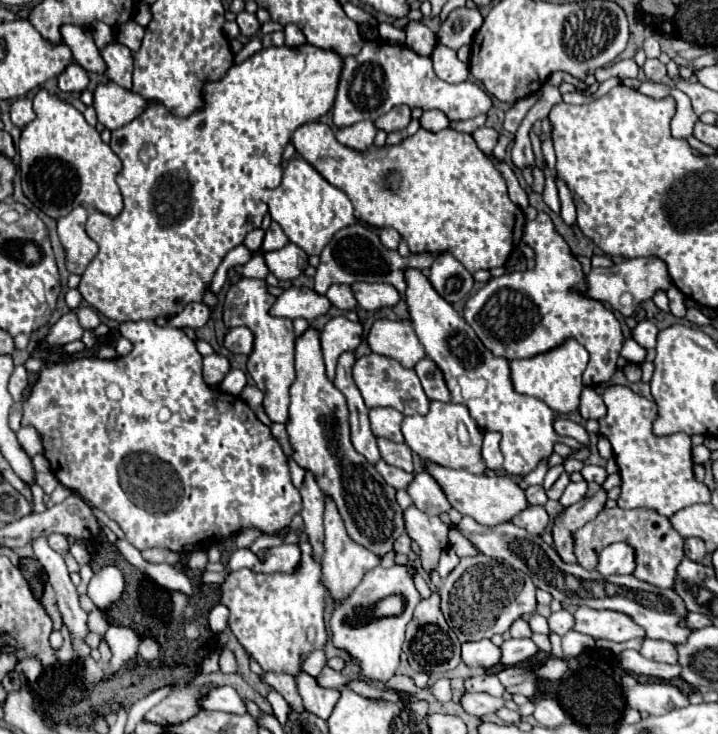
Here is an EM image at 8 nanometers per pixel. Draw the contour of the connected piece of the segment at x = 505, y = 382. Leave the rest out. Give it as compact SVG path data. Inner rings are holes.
M416 269L406 271L406 305L410 309L410 317L416 329L416 335L420 343L426 349L426 355L438 365L438 369L444 375L444 381L450 389L452 403L462 403L470 409L472 419L484 429L484 431L498 431L502 435L500 439L500 451L504 455L504 469L510 475L528 475L536 469L536 465L544 459L548 459L554 453L554 443L570 443L568 437L562 437L554 431L554 411L540 399L520 395L516 393L512 379L510 379L510 361L504 357L494 357L484 343L474 335L474 329L458 315L458 311L444 301L430 285L430 281ZM458 377L470 377L470 379L486 379L488 387L482 397L478 399L464 399L460 395Z

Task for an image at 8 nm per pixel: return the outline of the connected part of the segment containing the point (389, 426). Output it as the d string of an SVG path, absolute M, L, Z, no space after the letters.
M372 407L370 409L370 425L372 425L372 433L376 437L386 437L390 441L402 443L402 431L400 431L400 423L402 423L404 415L392 407Z

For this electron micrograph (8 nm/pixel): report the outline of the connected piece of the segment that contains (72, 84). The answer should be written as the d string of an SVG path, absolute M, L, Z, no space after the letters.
M70 63L62 71L62 75L58 77L58 87L62 91L68 91L68 93L72 93L72 91L84 91L86 85L88 85L88 75L86 75L86 71L78 63Z

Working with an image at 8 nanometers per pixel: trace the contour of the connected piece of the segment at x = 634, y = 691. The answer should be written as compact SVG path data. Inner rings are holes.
M634 675L622 677L622 689L626 695L626 703L636 707L640 713L660 715L672 709L680 709L688 705L688 697L670 683L634 683L638 681Z

